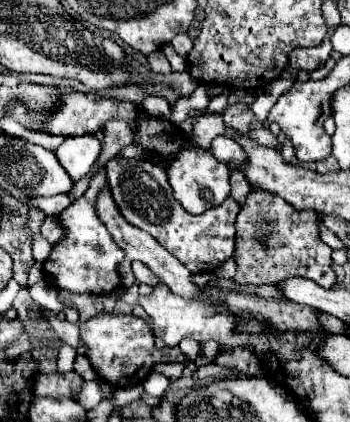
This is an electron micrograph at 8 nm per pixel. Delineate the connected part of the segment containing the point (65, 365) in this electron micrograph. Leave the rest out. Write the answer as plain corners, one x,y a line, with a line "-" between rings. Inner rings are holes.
64,344
57,355
57,371
60,373
72,372
76,356
76,350

